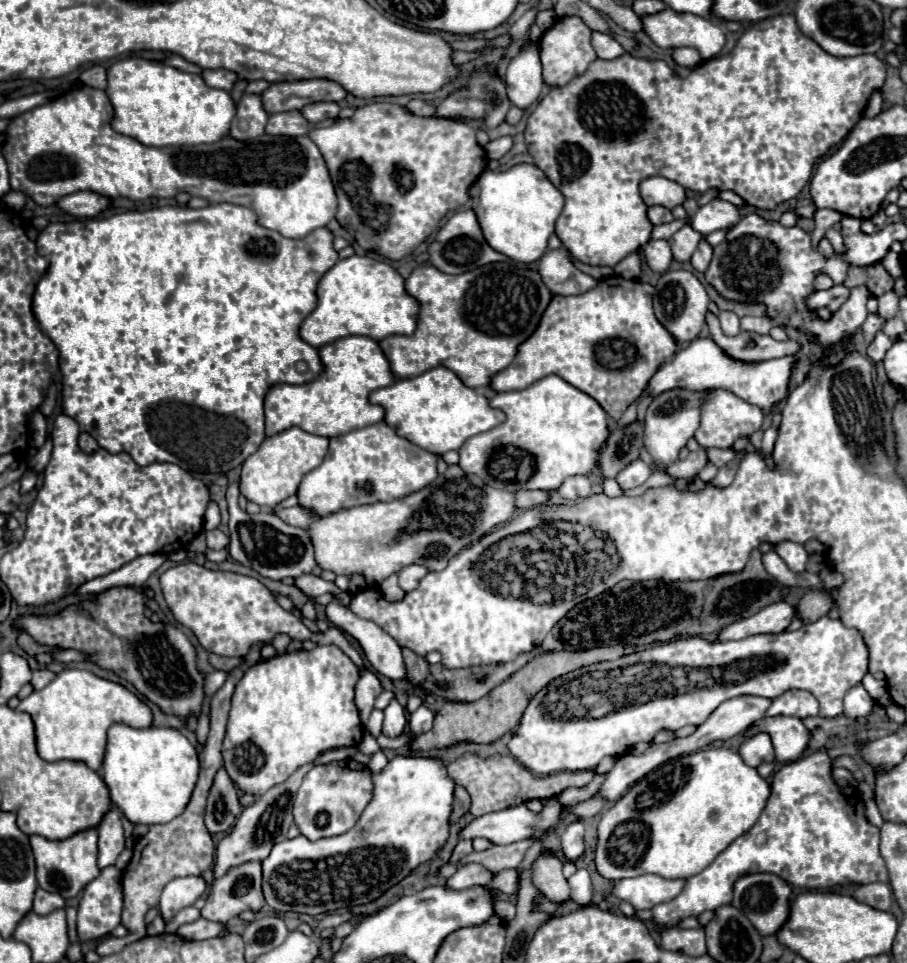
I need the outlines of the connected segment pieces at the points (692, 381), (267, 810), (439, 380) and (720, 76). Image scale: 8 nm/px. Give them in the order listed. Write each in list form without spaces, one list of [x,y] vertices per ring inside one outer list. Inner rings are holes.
[[[696,338],[690,342],[688,348],[678,350],[672,360],[660,366],[660,370],[652,376],[646,392],[656,396],[672,388],[688,388],[688,390],[722,388],[722,390],[734,392],[736,396],[740,396],[750,404],[756,404],[766,416],[780,400],[786,398],[794,364],[796,364],[796,356],[784,356],[784,358],[764,360],[764,362],[742,362],[742,360],[730,358],[712,338]]]
[[[314,764],[300,766],[284,784],[278,784],[276,788],[270,788],[264,796],[260,796],[252,806],[244,808],[240,818],[236,820],[232,832],[224,836],[218,842],[216,850],[216,864],[214,864],[214,876],[220,878],[232,864],[242,864],[244,860],[260,860],[266,858],[276,842],[282,842],[288,834],[288,828],[292,824],[292,798],[296,790],[300,788],[300,782],[308,770],[312,770]]]
[[[444,366],[432,368],[416,378],[396,380],[386,388],[378,388],[370,394],[370,402],[380,404],[386,410],[384,422],[392,424],[400,436],[432,454],[458,450],[470,436],[486,432],[506,420],[502,410],[490,408],[486,396],[464,386],[464,382]]]
[[[782,14],[774,16],[768,20],[756,22],[752,28],[748,28],[734,50],[722,58],[708,60],[706,64],[698,66],[696,70],[690,72],[688,78],[676,76],[670,66],[664,60],[646,60],[646,58],[634,58],[632,54],[622,54],[614,60],[600,60],[596,58],[588,70],[580,76],[574,76],[566,86],[554,86],[550,88],[548,96],[538,102],[534,112],[530,114],[524,130],[524,140],[528,146],[530,156],[534,158],[534,164],[552,180],[552,184],[566,196],[566,204],[562,208],[562,214],[556,220],[556,234],[560,236],[562,244],[572,252],[572,258],[590,264],[590,266],[616,266],[622,258],[626,258],[630,252],[638,250],[650,240],[652,232],[652,222],[646,216],[648,206],[644,204],[640,196],[640,182],[650,178],[650,176],[663,175],[670,180],[676,180],[682,184],[686,190],[704,194],[706,186],[710,188],[720,188],[720,190],[734,190],[740,194],[750,206],[756,208],[776,208],[780,202],[794,198],[810,180],[814,164],[830,152],[838,142],[846,138],[846,134],[854,128],[854,124],[862,118],[862,112],[866,108],[866,102],[872,92],[880,90],[886,78],[886,68],[884,62],[880,62],[874,54],[862,54],[862,56],[852,56],[852,58],[836,58],[828,52],[824,52],[812,38],[804,36],[796,24],[796,18],[792,14]],[[630,112],[640,112],[642,120],[630,120]]]

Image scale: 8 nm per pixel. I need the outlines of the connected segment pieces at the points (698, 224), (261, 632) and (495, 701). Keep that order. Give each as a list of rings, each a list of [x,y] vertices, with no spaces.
[[[714,198],[712,202],[708,202],[706,206],[698,208],[698,212],[692,218],[692,226],[700,232],[700,234],[710,234],[714,230],[720,228],[730,228],[740,220],[738,208],[726,200]]]
[[[182,562],[160,576],[160,586],[168,602],[170,612],[176,622],[190,628],[198,638],[200,646],[206,652],[218,656],[246,656],[248,648],[256,642],[272,642],[276,634],[288,634],[294,640],[312,640],[315,643],[335,644],[358,668],[364,664],[359,653],[346,639],[344,633],[330,626],[323,635],[320,631],[312,632],[298,620],[292,612],[286,612],[276,600],[274,594],[256,578],[234,574],[234,572],[216,572],[208,570],[196,562]]]
[[[616,644],[616,646],[598,646],[598,648],[590,648],[590,650],[560,650],[560,652],[544,652],[536,658],[532,658],[526,666],[522,666],[518,672],[514,672],[508,680],[504,680],[500,686],[496,686],[490,694],[486,694],[484,698],[476,700],[476,702],[446,702],[440,712],[434,718],[434,728],[426,734],[420,734],[414,742],[412,742],[412,750],[434,750],[434,748],[444,748],[444,746],[452,746],[456,742],[478,742],[478,744],[490,744],[498,738],[502,738],[506,732],[510,732],[512,728],[516,728],[516,724],[520,722],[528,702],[536,696],[536,692],[540,692],[546,684],[550,684],[554,678],[568,674],[576,668],[582,666],[590,666],[602,660],[616,660],[620,656],[626,656],[634,652],[634,646],[628,644]]]

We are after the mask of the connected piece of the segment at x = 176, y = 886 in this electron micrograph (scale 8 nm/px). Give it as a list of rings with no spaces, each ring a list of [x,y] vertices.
[[[184,876],[168,882],[160,898],[160,912],[164,920],[170,920],[176,912],[180,912],[186,906],[192,906],[204,894],[204,890],[206,882],[202,876]]]

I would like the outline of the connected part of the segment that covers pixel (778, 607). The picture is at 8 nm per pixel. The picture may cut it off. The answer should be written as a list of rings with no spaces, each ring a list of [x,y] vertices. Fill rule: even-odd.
[[[786,600],[774,602],[766,608],[762,608],[760,612],[756,612],[750,618],[738,620],[736,624],[728,626],[726,630],[722,630],[720,634],[720,642],[724,640],[742,640],[754,634],[768,634],[768,632],[782,632],[790,626],[790,622],[796,618],[796,606],[792,606]]]

